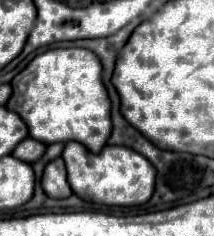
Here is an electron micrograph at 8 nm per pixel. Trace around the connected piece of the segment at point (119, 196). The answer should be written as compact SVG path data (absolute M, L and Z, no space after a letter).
M67 142L63 160L73 192L87 202L105 206L139 206L149 202L155 192L155 168L151 168L147 158L139 156L133 148L105 146L99 154L93 154L79 142Z

